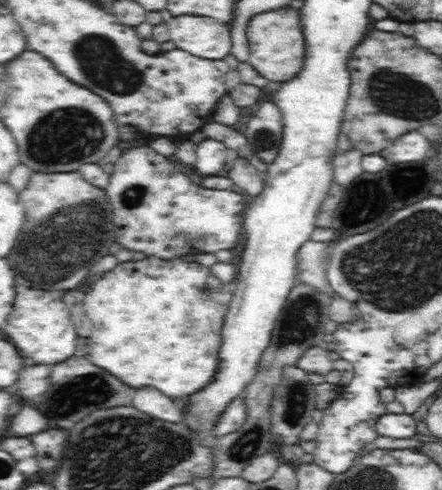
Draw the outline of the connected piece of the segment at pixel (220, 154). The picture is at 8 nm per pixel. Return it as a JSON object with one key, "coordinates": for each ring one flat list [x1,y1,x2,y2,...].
{"coordinates":[[207,138,199,144,193,169,201,176,223,175,224,168,231,154,225,143]]}

